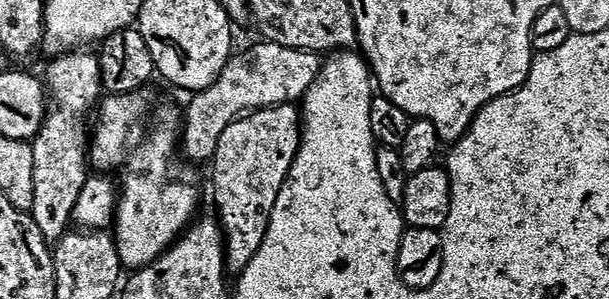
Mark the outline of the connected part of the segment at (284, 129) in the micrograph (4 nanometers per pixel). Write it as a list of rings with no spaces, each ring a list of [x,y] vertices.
[[[288,104],[274,106],[268,110],[257,110],[239,118],[225,132],[221,132],[221,140],[215,149],[213,167],[215,166],[215,206],[219,209],[217,221],[223,231],[227,268],[232,275],[243,273],[249,260],[257,256],[261,248],[261,240],[265,240],[265,232],[269,228],[269,220],[273,212],[273,204],[277,204],[277,196],[285,184],[293,160],[299,151],[299,135],[301,133],[301,110],[298,105]]]

